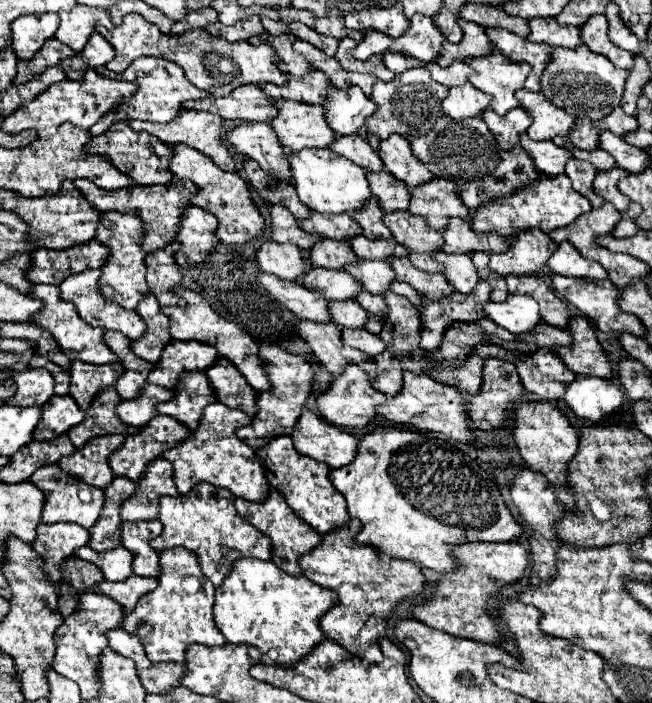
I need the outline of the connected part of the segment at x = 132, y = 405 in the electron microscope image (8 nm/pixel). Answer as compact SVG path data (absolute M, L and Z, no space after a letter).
M148 384L142 390L140 398L120 402L118 408L116 408L116 412L122 418L122 422L126 422L128 426L146 426L158 414L158 412L154 412L156 404L170 400L170 396L174 396L172 390Z

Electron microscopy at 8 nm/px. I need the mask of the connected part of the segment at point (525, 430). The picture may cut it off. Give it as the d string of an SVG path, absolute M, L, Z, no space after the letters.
M524 402L514 412L514 416L516 416L514 438L526 460L526 466L534 472L544 474L552 486L560 486L562 490L566 490L568 488L568 464L576 456L580 432L572 428L568 418L550 402Z

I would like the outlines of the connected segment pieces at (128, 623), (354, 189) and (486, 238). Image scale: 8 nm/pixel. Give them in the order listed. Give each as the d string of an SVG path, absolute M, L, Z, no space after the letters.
M172 548L160 554L160 566L162 574L158 578L158 588L142 596L136 608L126 616L124 630L142 638L146 654L152 662L184 664L186 648L194 642L206 646L226 644L226 638L216 628L212 616L214 586L198 568L198 556L186 548Z
M330 148L322 150L302 150L296 154L288 154L288 162L292 166L292 184L298 192L298 198L316 212L322 214L352 214L372 198L366 170L334 154Z
M454 218L450 220L448 228L442 230L444 236L444 252L460 252L460 254L472 254L472 252L488 252L498 254L506 252L510 248L510 242L504 240L504 236L498 234L482 234L474 232L468 222Z

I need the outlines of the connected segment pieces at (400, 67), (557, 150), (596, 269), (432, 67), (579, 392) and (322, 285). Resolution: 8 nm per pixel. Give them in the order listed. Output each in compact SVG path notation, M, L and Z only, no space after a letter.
M393 52L384 53L383 60L386 67L390 71L394 72L395 75L400 74L408 69L425 65L423 62L414 57Z
M528 134L520 136L520 146L530 152L536 168L544 174L544 176L558 176L564 174L564 166L566 160L572 160L572 152L556 146L554 142L534 142L528 138Z
M562 242L558 250L552 254L548 260L548 266L552 268L554 274L560 276L572 276L572 278L586 278L586 280L606 280L608 274L606 270L594 262L586 260L570 242Z
M430 62L430 64L426 64L426 68L430 70L430 74L432 74L432 78L436 82L440 82L440 84L444 84L448 88L466 84L468 78L474 74L474 70L468 64L464 64L464 62L454 62L448 68L440 68L436 62Z
M578 376L566 386L564 400L578 418L598 424L618 414L624 406L624 392L616 382L596 376Z
M312 268L304 278L302 284L308 290L318 290L326 296L326 300L356 300L356 296L364 290L354 276L344 270L326 270L326 268Z

